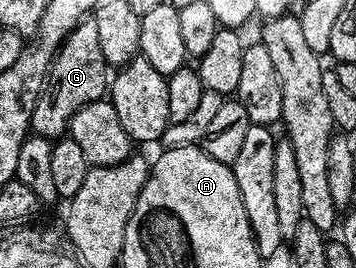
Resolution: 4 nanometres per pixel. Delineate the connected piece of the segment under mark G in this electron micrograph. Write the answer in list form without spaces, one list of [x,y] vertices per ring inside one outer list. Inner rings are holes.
[[[92,17],[81,20],[75,29],[61,43],[57,56],[49,67],[49,77],[41,90],[39,101],[29,122],[32,134],[42,135],[44,139],[56,141],[69,130],[69,122],[83,105],[98,102],[107,91],[107,68],[103,52],[99,46],[99,32]]]

